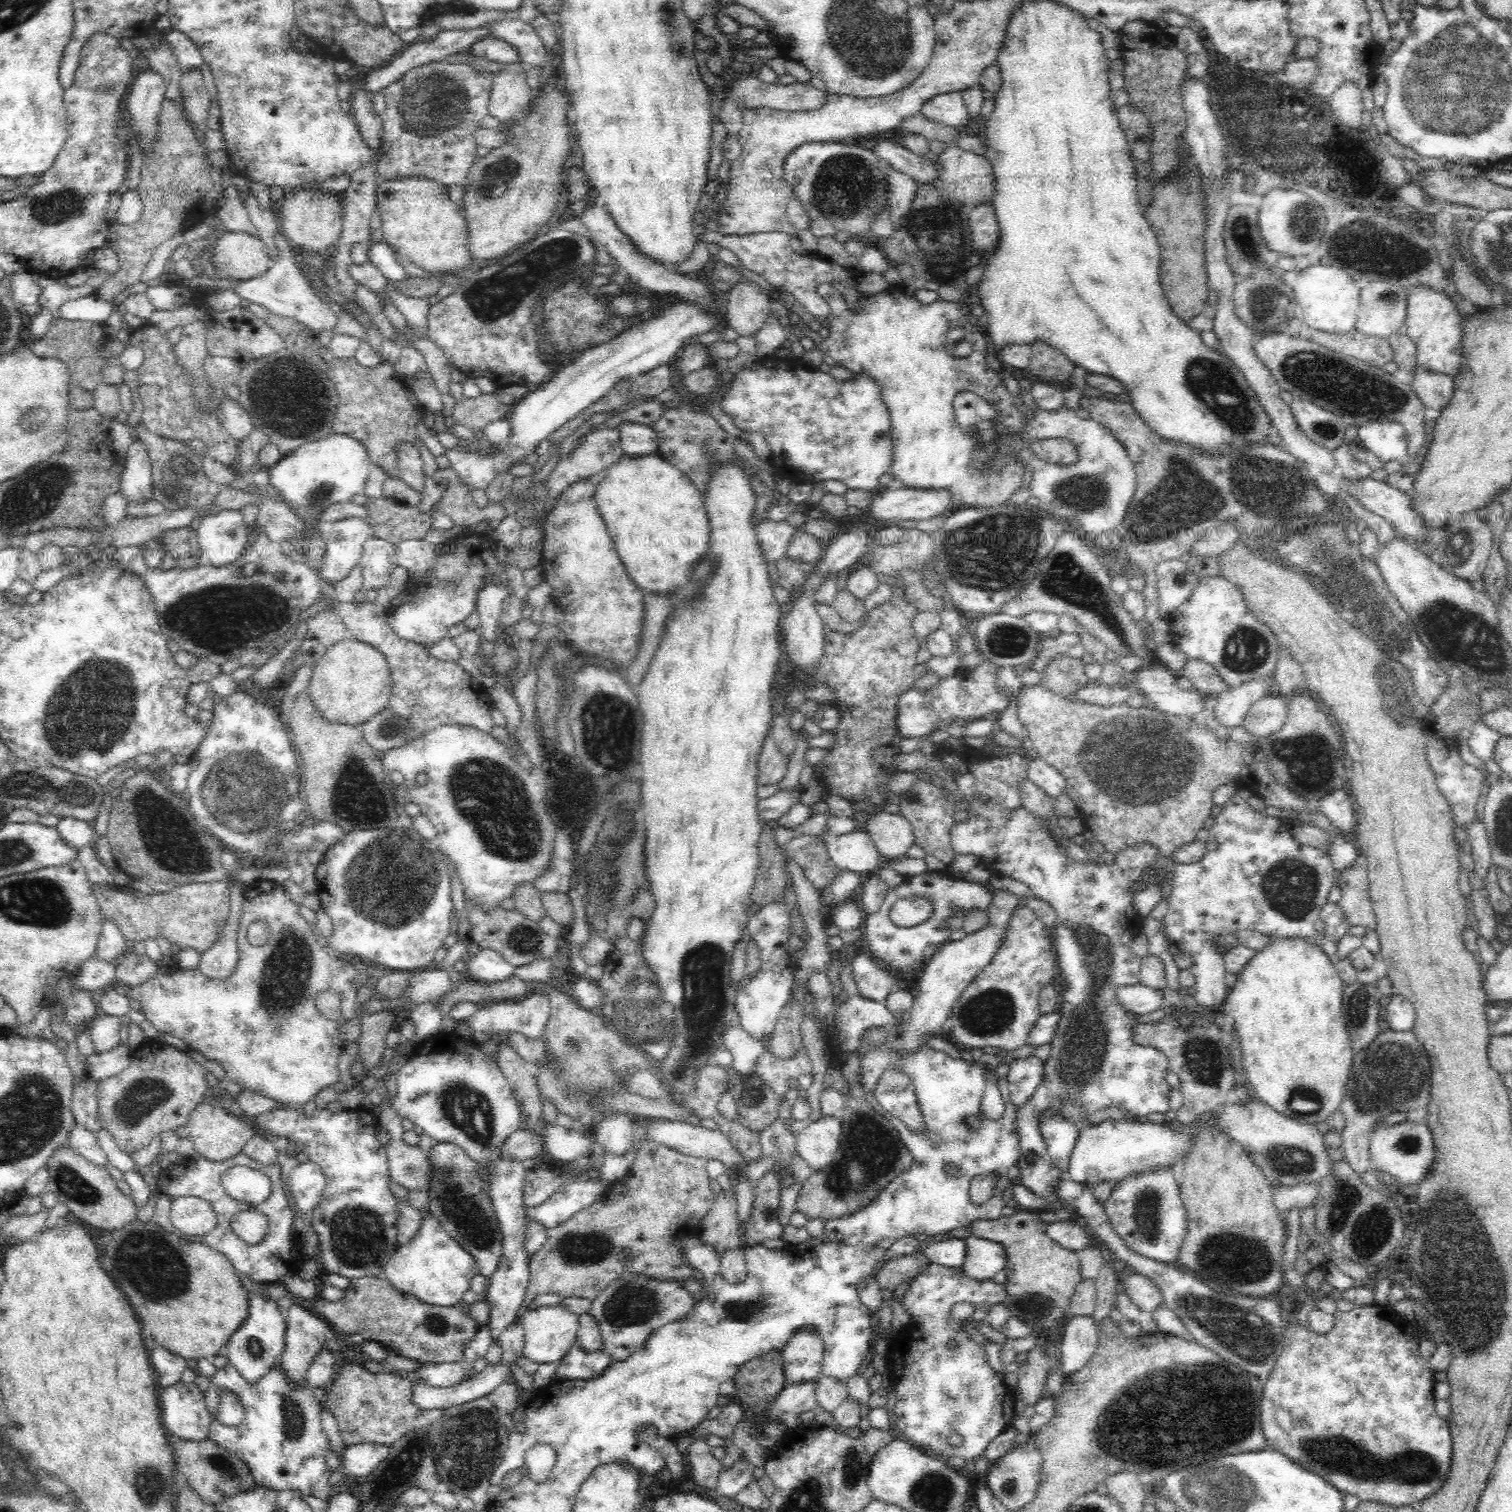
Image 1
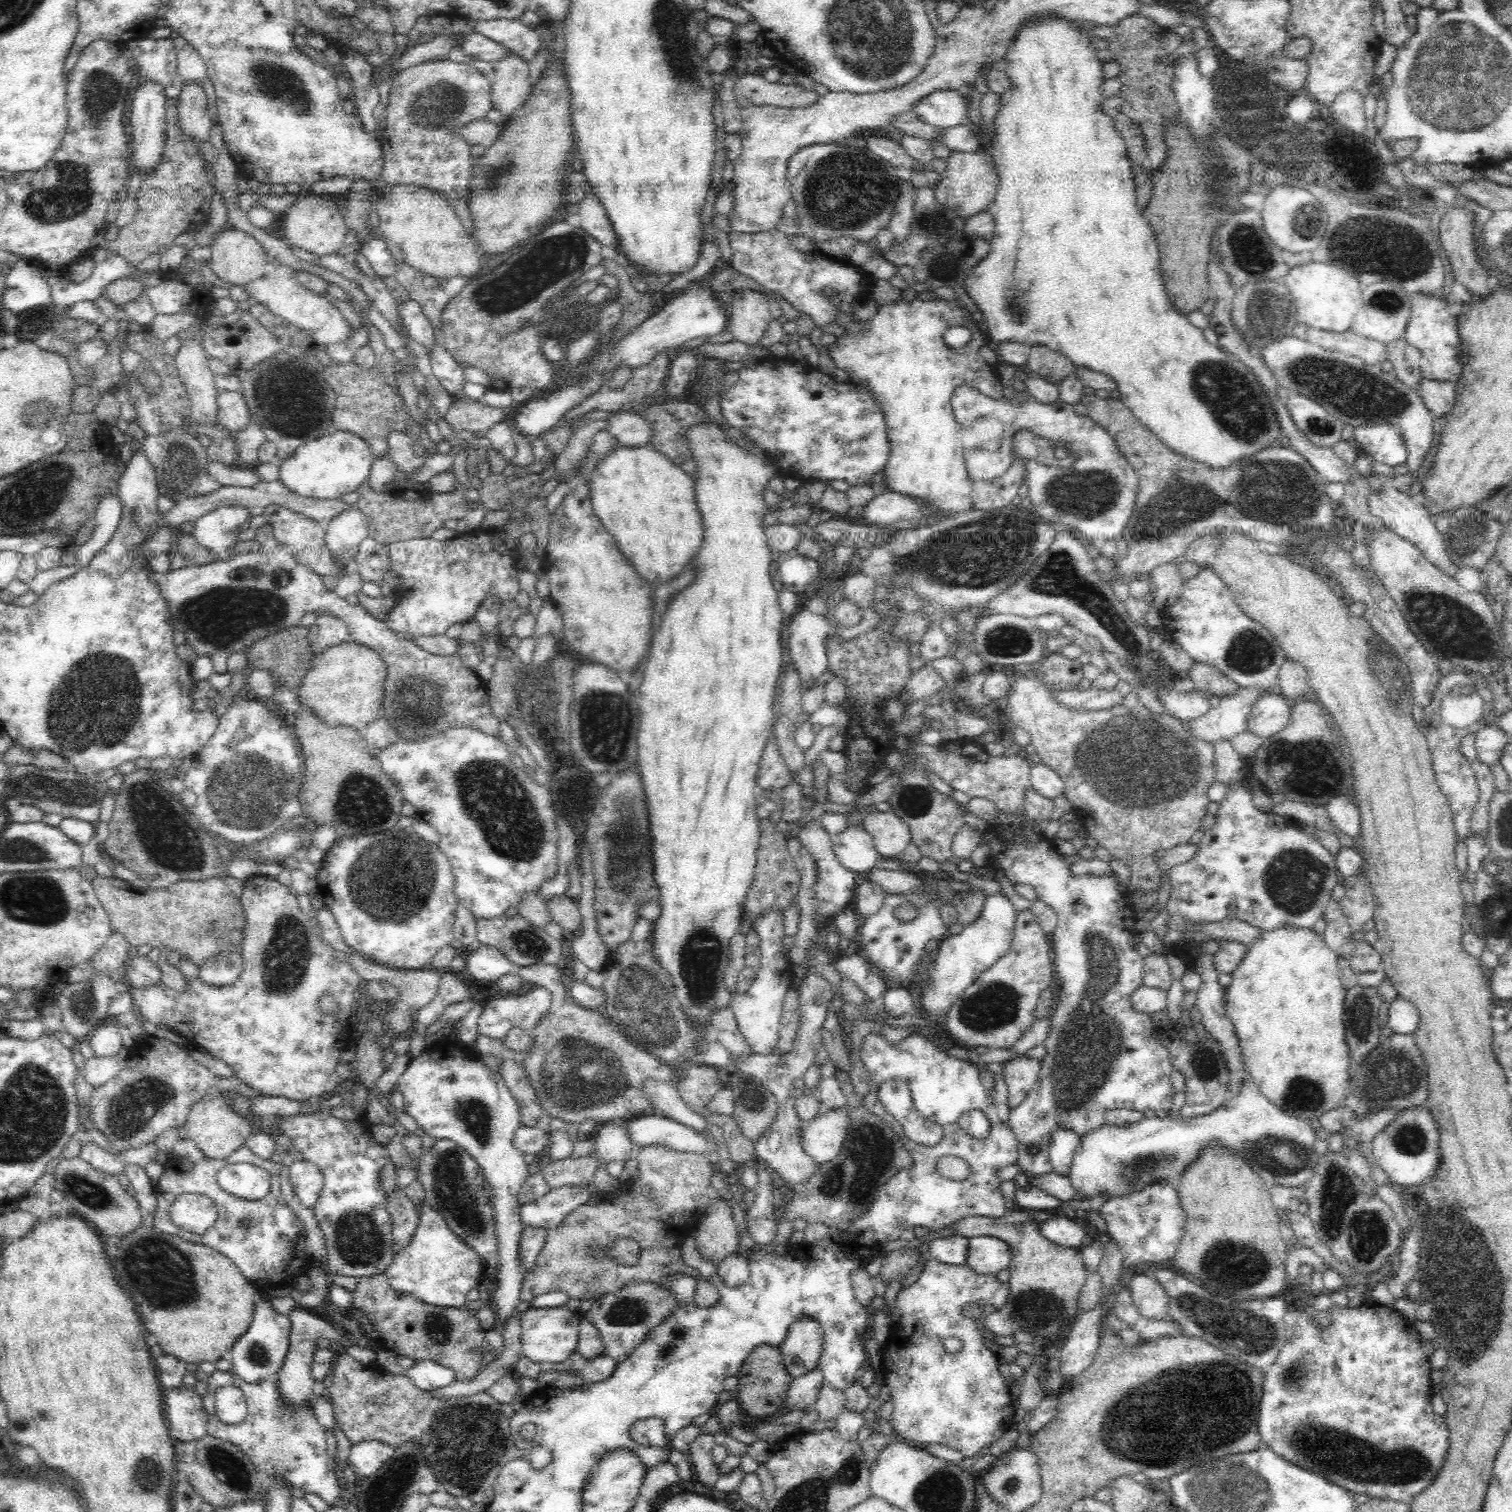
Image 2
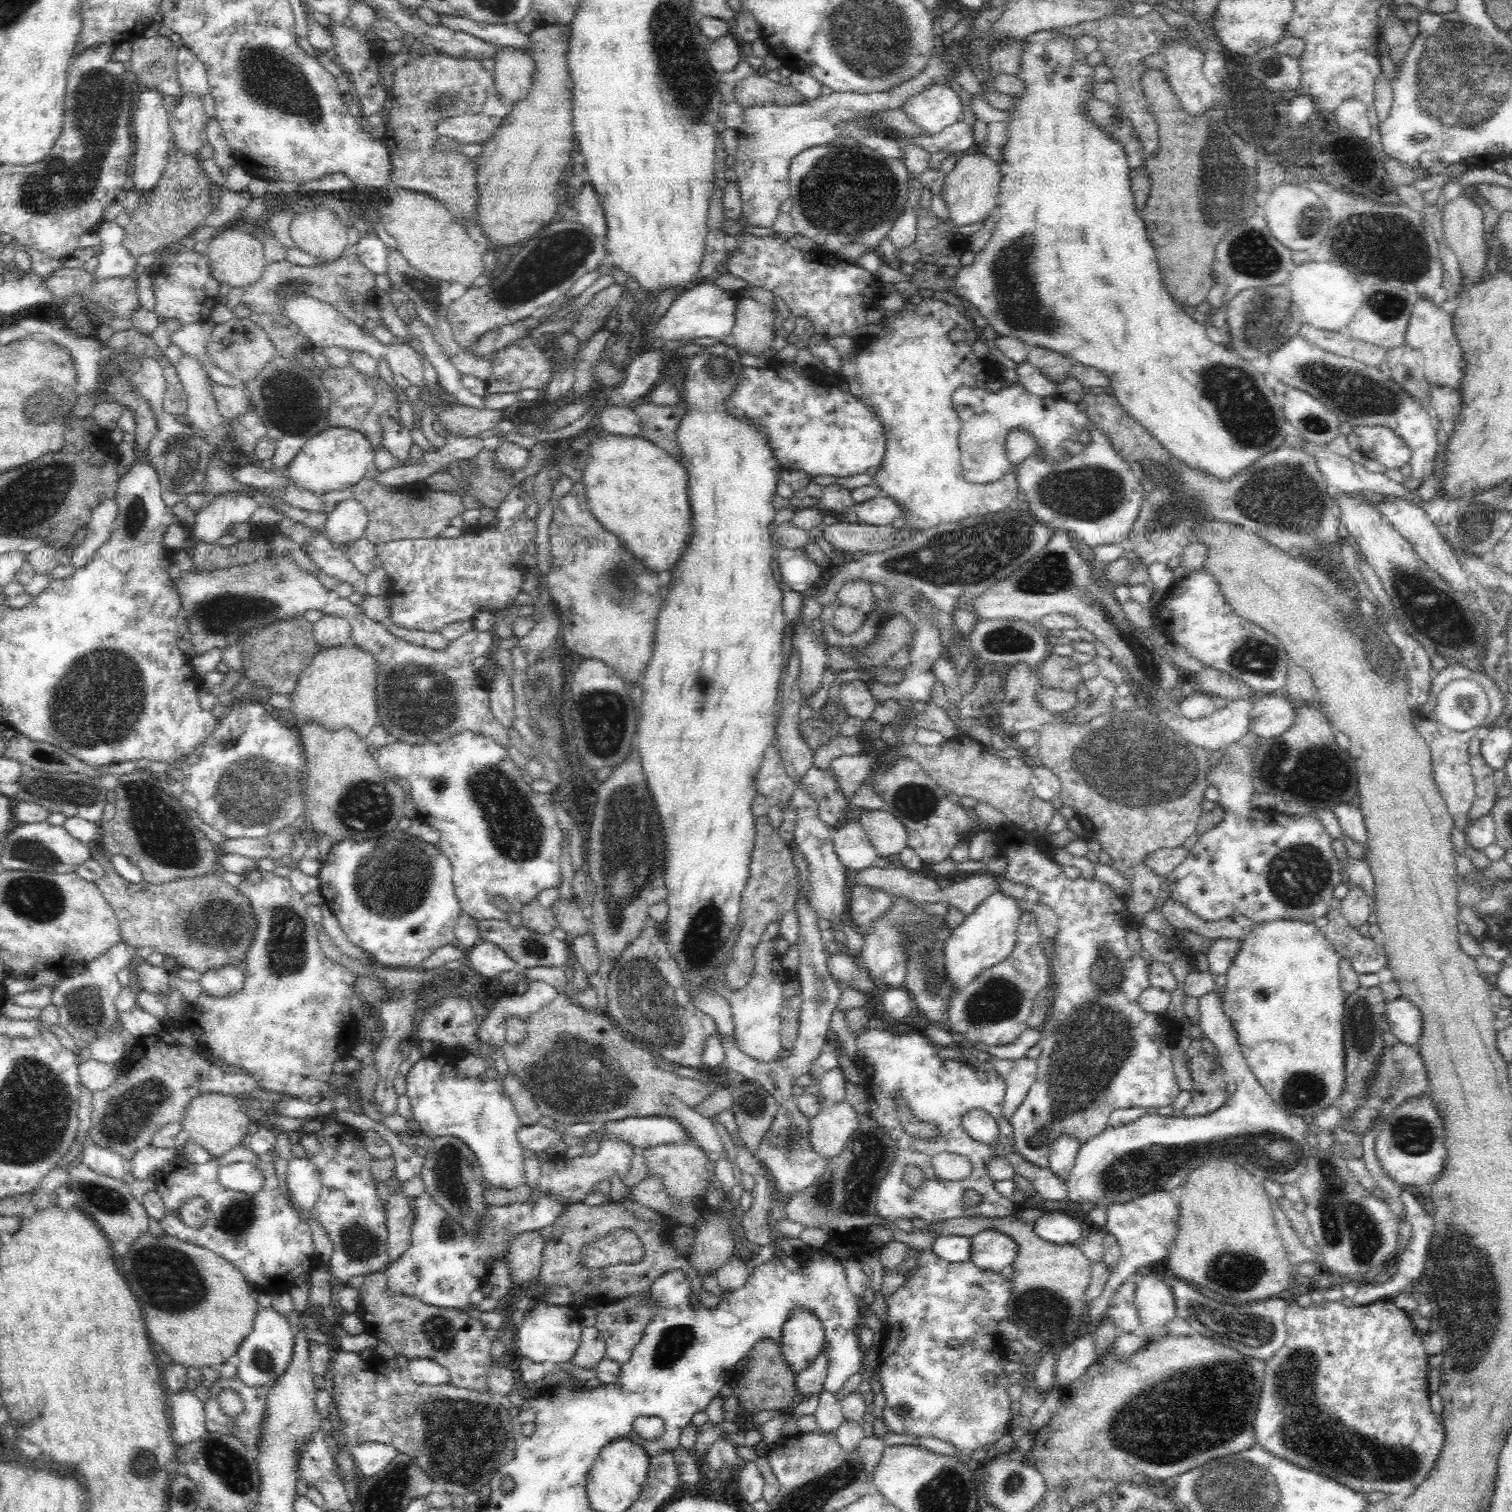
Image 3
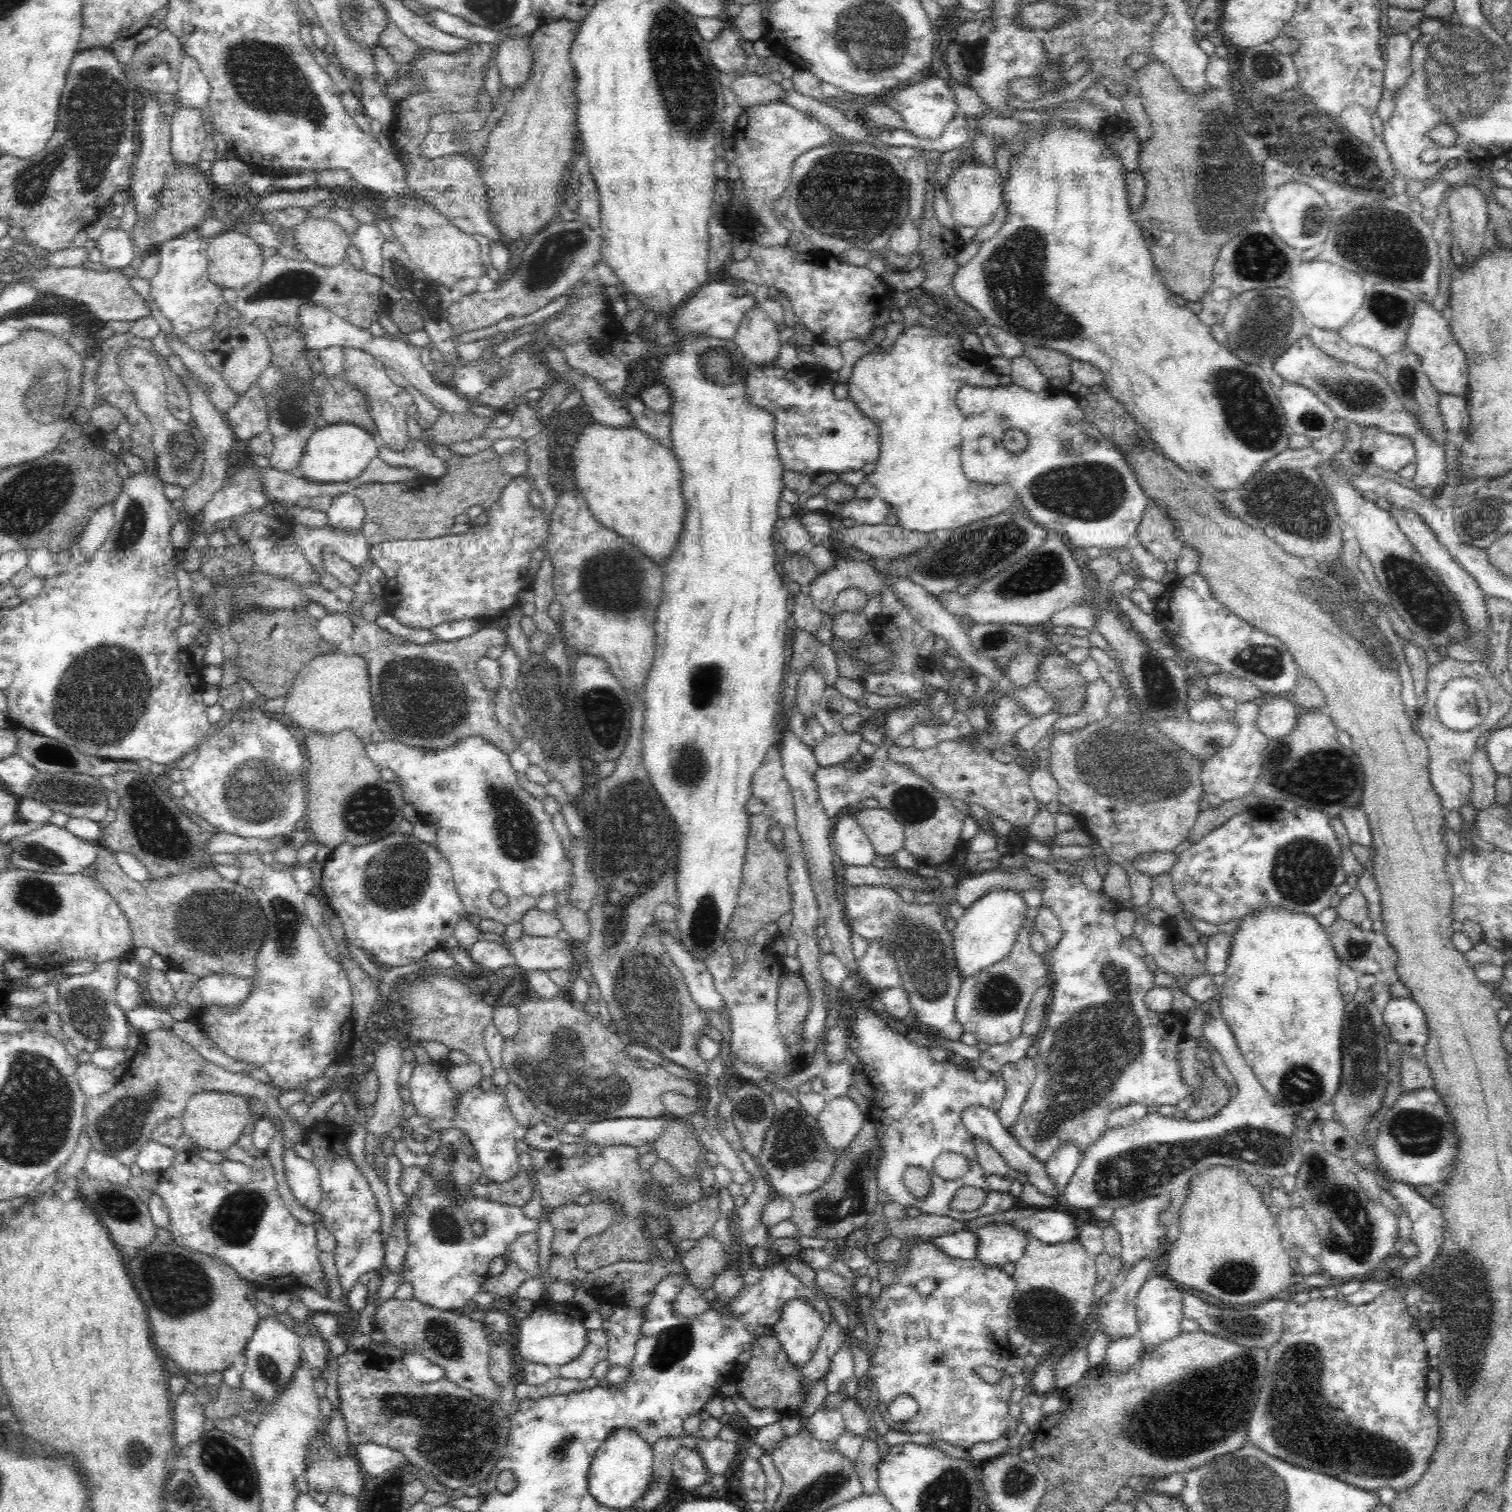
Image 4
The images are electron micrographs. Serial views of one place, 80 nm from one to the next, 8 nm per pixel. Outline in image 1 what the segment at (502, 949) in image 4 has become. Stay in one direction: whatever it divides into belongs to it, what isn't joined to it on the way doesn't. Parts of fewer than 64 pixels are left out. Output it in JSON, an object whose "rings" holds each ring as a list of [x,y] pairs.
{"rings":[[[480,948],[474,957],[466,957],[466,975],[475,978],[482,983],[493,983],[514,974],[516,966],[510,964],[497,950],[492,948]]]}

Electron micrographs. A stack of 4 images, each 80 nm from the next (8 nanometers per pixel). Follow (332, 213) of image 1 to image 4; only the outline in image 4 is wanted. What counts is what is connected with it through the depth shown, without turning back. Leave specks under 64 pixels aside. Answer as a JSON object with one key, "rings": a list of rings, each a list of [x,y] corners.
{"rings":[[[306,218],[295,228],[295,239],[303,258],[316,266],[338,267],[348,260],[348,233],[332,220]]]}

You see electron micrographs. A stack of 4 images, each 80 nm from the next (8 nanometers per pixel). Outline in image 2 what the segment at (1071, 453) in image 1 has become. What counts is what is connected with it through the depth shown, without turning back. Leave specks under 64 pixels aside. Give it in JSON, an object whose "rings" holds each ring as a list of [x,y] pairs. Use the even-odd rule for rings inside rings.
{"rings":[[[903,297],[898,302],[880,305],[878,312],[870,321],[859,322],[848,319],[848,315],[839,318],[839,324],[848,332],[848,336],[838,337],[835,345],[830,345],[829,355],[835,367],[848,373],[848,381],[854,387],[870,392],[870,397],[880,405],[888,435],[888,460],[882,468],[886,490],[918,499],[926,505],[926,519],[918,523],[932,524],[938,520],[947,519],[966,511],[978,510],[990,512],[1002,507],[1013,506],[1013,500],[1018,496],[1018,488],[1022,484],[1024,464],[1027,460],[1035,460],[1051,467],[1072,464],[1072,454],[1058,453],[1052,443],[1034,435],[1029,431],[1020,431],[1011,439],[1011,465],[1004,475],[994,480],[970,481],[964,464],[964,441],[960,437],[960,426],[957,424],[951,397],[960,386],[966,385],[978,389],[990,398],[1002,398],[1007,388],[1003,386],[997,369],[978,355],[978,348],[984,344],[978,318],[963,309],[957,300],[929,299]],[[964,326],[972,332],[972,340],[966,344],[962,352],[954,352],[943,339],[944,333],[950,327]]]}

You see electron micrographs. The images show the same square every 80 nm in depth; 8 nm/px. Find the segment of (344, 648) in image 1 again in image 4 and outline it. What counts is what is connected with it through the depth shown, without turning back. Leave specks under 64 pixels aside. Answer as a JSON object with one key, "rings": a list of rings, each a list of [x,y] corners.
{"rings":[[[335,650],[331,654],[314,658],[314,661],[298,672],[280,712],[286,714],[295,724],[294,728],[302,730],[306,736],[320,733],[332,737],[343,730],[350,730],[367,745],[377,728],[369,682],[366,660]]]}

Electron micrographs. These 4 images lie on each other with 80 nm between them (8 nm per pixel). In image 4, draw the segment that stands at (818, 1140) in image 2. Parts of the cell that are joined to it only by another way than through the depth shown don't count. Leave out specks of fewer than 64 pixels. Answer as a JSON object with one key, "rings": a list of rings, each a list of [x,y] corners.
{"rings":[[[848,1095],[826,1100],[825,1108],[817,1117],[818,1127],[831,1148],[847,1148],[866,1124],[868,1115]]]}

